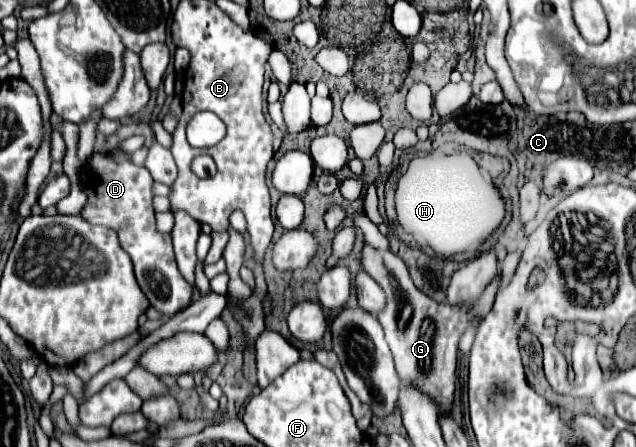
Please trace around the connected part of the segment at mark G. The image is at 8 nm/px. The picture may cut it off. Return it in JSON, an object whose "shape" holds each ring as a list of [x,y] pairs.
{"shape":[[[364,245],[362,251],[362,265],[364,271],[386,291],[388,303],[384,311],[380,311],[378,319],[386,333],[386,341],[392,349],[394,363],[402,385],[414,385],[420,393],[428,395],[436,405],[440,415],[448,415],[452,411],[452,397],[454,397],[454,383],[456,383],[456,359],[458,359],[458,339],[468,327],[474,315],[486,315],[494,303],[494,295],[498,289],[498,279],[494,279],[474,311],[466,313],[450,303],[432,301],[428,295],[416,289],[410,279],[410,273],[400,257],[392,251],[376,251],[370,245]]]}

